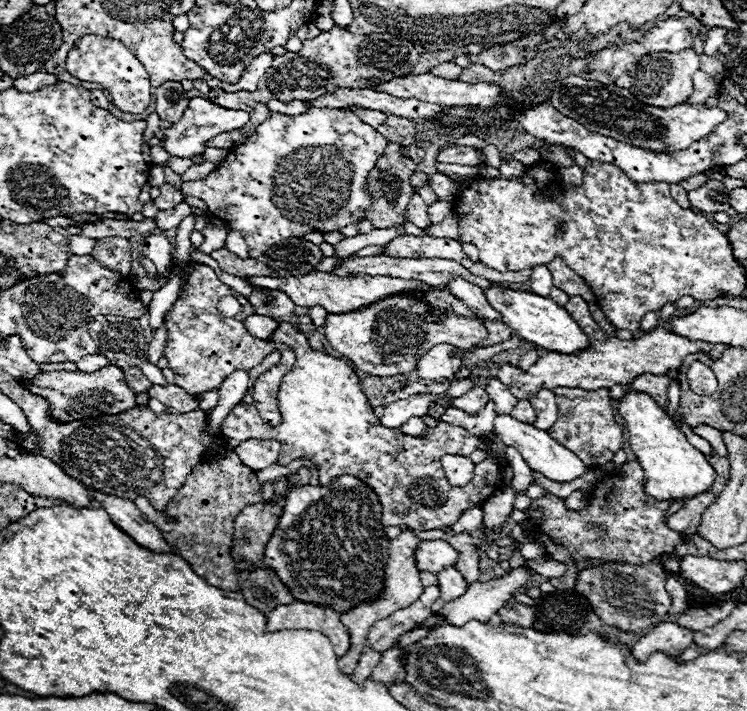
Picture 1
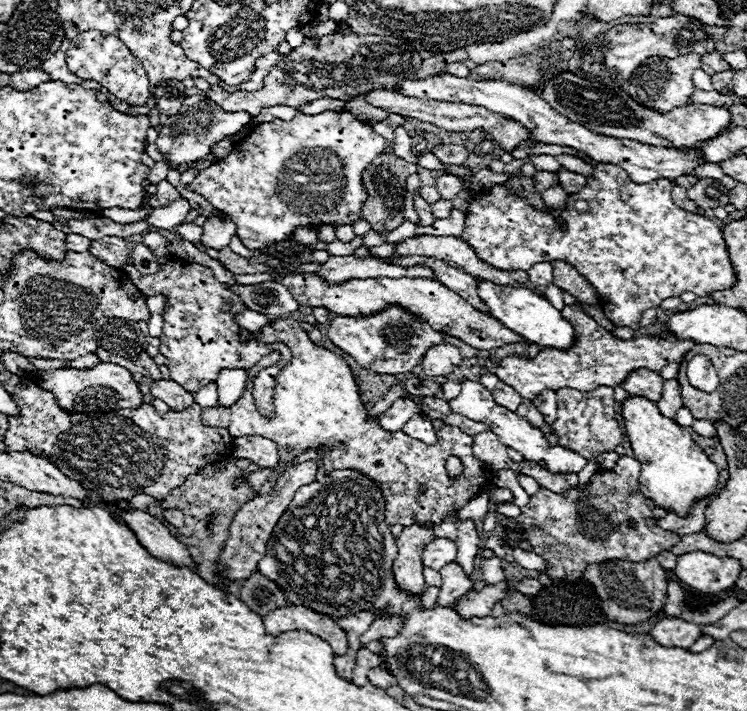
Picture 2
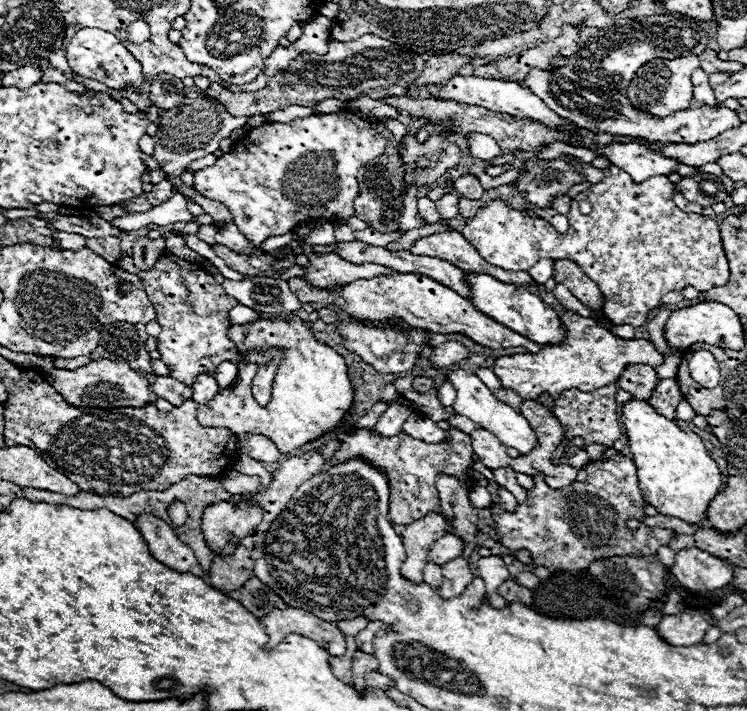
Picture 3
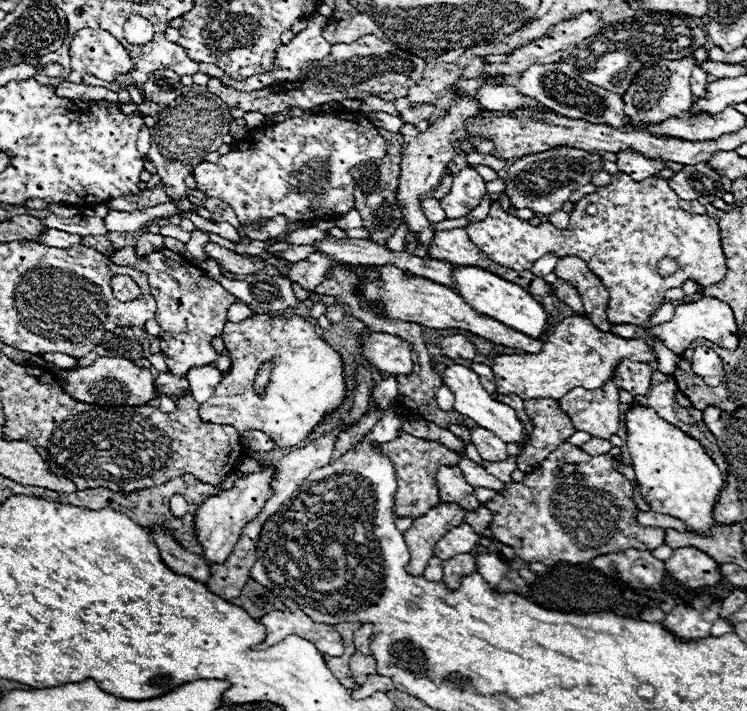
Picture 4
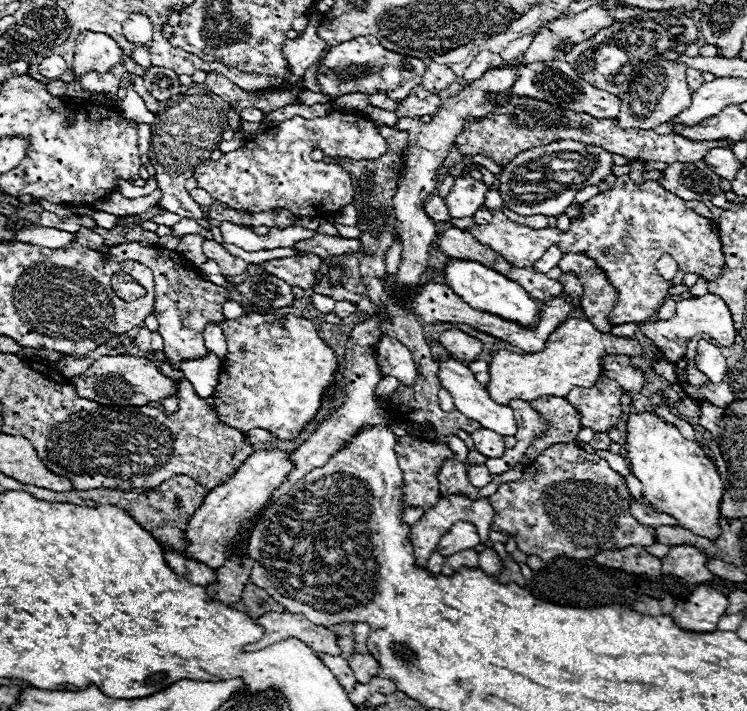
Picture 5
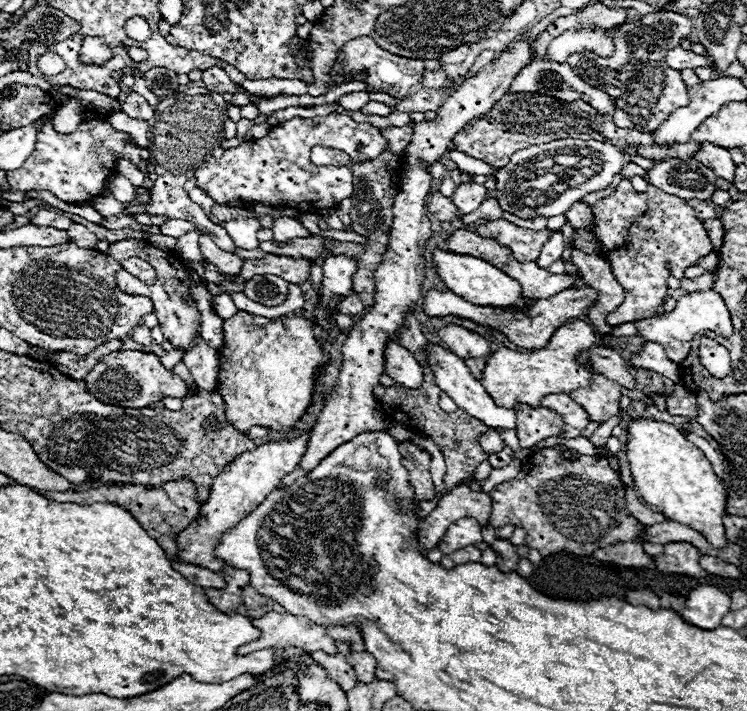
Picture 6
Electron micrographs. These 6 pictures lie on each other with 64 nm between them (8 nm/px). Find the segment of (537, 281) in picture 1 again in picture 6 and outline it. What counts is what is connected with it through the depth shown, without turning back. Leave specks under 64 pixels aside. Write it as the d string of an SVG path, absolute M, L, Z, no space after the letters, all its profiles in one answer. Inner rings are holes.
M554 230L552 236L550 236L550 240L542 246L540 258L538 258L536 262L538 262L542 268L548 268L554 260L558 260L558 258L562 256L562 252L564 252L564 234L562 234L560 230Z

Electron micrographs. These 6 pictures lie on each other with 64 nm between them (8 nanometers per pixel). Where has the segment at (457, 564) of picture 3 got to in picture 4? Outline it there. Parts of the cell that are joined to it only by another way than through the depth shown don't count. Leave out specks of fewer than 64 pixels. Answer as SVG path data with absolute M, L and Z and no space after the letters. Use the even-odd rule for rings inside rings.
M458 554L450 560L444 560L444 582L450 590L456 590L460 578L476 572L476 558L472 554Z

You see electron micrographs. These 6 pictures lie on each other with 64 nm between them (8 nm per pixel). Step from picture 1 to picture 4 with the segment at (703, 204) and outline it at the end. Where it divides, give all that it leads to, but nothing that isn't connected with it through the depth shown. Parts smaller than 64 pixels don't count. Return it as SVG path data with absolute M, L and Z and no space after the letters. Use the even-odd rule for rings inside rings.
M708 164L684 166L668 178L668 184L682 200L698 200L700 204L712 204L716 198L724 196L720 174L716 174Z

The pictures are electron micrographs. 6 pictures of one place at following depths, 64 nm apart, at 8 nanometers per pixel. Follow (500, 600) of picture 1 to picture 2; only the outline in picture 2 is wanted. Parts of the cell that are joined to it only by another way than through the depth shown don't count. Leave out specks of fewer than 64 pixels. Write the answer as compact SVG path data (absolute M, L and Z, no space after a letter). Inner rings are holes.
M500 582L496 586L484 586L484 590L474 592L470 590L456 602L456 610L460 612L462 618L472 618L472 616L488 616L492 612L492 606L504 598L508 588L508 582Z

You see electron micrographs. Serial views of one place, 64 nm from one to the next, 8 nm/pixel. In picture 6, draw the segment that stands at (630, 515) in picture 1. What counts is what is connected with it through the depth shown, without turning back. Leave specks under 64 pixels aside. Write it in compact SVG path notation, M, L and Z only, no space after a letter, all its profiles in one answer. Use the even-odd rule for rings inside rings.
M560 446L542 448L522 460L518 476L496 486L490 496L492 514L488 524L494 528L504 524L524 528L528 532L526 546L536 548L542 556L562 550L576 556L590 556L608 544L638 540L642 530L642 524L626 510L624 484L612 472L608 460L580 454L570 462L560 456Z

